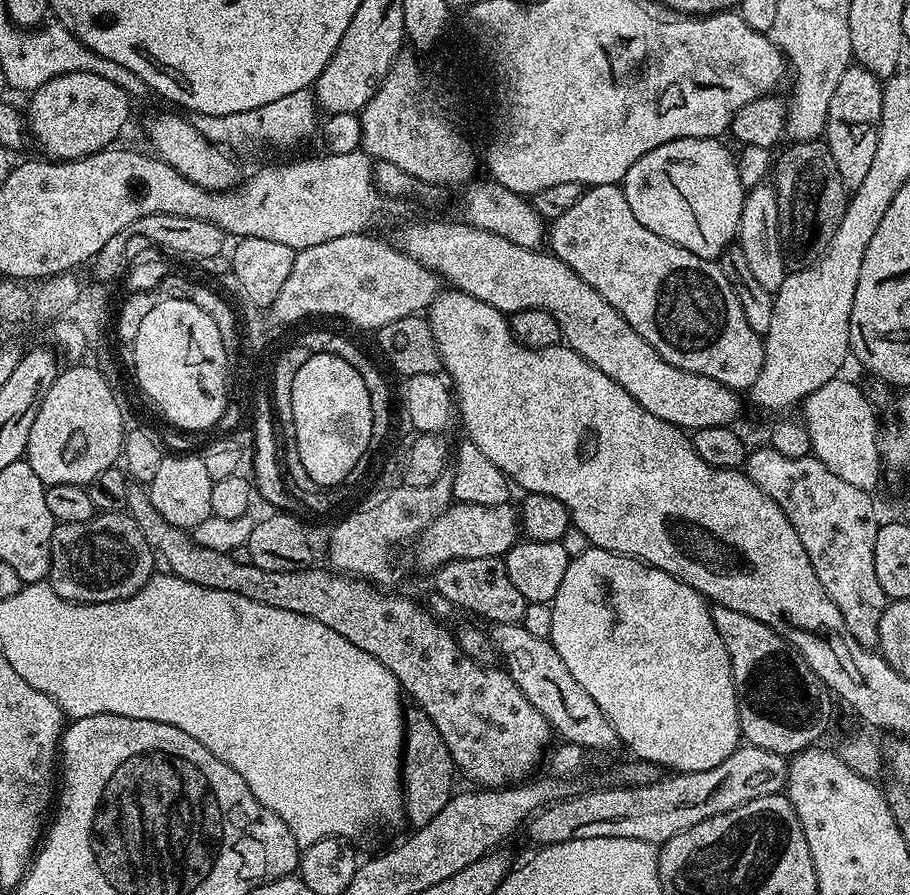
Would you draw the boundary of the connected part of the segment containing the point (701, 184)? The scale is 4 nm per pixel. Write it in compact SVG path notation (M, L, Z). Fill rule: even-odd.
M682 138L642 154L626 170L622 187L634 218L646 230L674 242L698 258L719 261L737 239L745 186L740 181L736 156L719 139Z

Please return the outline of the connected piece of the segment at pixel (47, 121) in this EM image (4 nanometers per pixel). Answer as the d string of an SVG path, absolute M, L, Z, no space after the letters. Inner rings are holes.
M89 72L50 78L50 82L31 93L29 100L32 101L26 107L26 119L31 139L52 162L81 160L83 156L113 147L128 124L128 111L134 107L122 86L114 86L110 78L98 78L98 74Z

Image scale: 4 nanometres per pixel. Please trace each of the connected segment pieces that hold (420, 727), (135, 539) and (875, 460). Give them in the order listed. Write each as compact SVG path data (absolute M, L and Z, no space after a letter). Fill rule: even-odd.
M419 706L409 707L405 711L404 733L404 756L401 760L401 787L404 790L402 812L410 827L418 829L426 826L451 799L454 774L458 769L438 728Z
M101 512L90 517L86 522L73 524L57 524L52 535L52 561L48 571L47 583L52 585L58 598L69 600L71 604L97 604L98 602L114 602L122 598L130 598L146 586L146 582L154 575L152 567L158 564L150 542L146 542L146 534L138 530L138 522L127 512Z
M844 379L826 382L826 386L814 390L814 394L803 400L802 423L812 439L811 455L834 470L838 478L850 482L850 486L858 486L858 490L872 494L880 484L882 469L882 432L880 436L880 428L876 425L878 412L863 387Z

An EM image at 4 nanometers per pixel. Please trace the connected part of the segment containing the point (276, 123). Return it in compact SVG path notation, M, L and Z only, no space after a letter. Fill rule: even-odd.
M303 88L302 90L296 90L295 92L291 94L286 94L285 98L278 98L277 101L268 102L265 104L265 106L258 106L257 109L243 111L239 114L230 114L230 115L208 115L208 114L202 114L201 112L188 112L187 117L188 121L204 138L206 138L207 141L210 141L212 144L216 144L226 150L235 152L234 150L248 150L250 148L254 148L256 146L260 146L262 144L276 144L278 146L290 146L302 139L304 139L306 136L310 135L315 126L317 129L318 126L318 120L316 124L316 112L318 113L318 105L316 103L315 99L315 93L311 89Z

